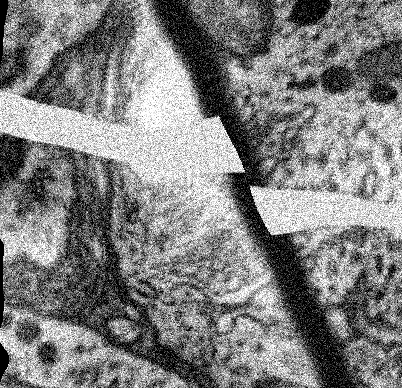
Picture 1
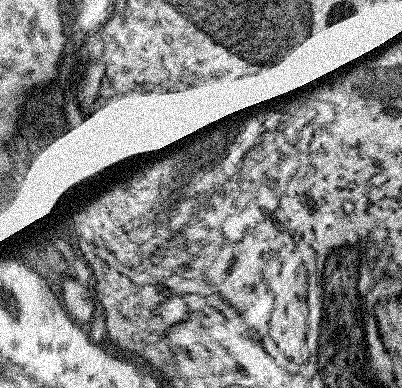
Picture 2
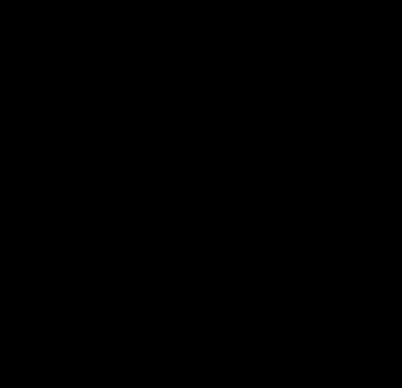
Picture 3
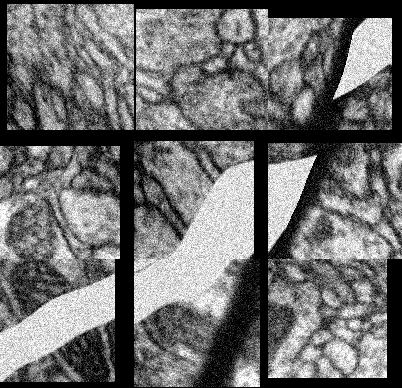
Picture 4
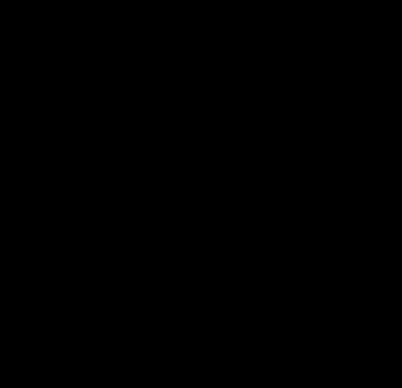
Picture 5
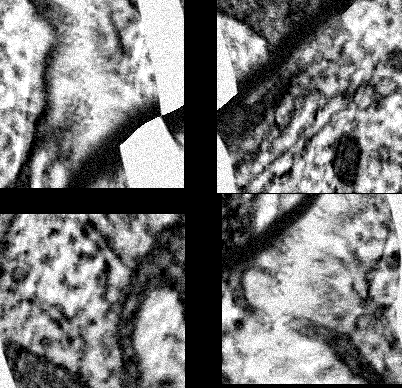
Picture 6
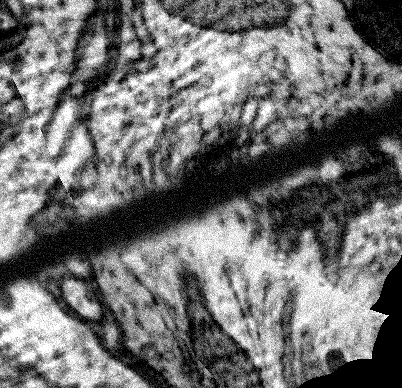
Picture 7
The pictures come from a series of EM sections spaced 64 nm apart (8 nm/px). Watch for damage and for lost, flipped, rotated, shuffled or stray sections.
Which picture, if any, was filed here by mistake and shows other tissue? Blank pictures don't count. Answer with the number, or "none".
4

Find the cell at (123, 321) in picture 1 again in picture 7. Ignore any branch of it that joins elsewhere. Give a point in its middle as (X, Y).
(83, 299)

